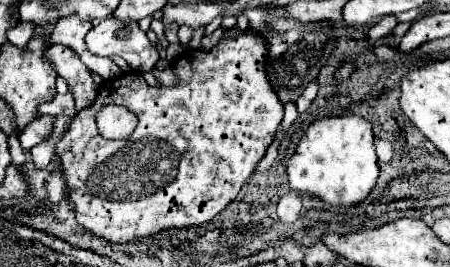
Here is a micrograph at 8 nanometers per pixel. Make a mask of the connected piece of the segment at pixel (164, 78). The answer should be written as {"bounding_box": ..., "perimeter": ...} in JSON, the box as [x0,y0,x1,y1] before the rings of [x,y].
{"bounding_box":[151,66,177,86],"perimeter":[[[168,66],[163,71],[154,67],[151,73],[155,76],[157,81],[163,86],[173,86],[177,83],[177,77],[173,72],[173,68]]]}

